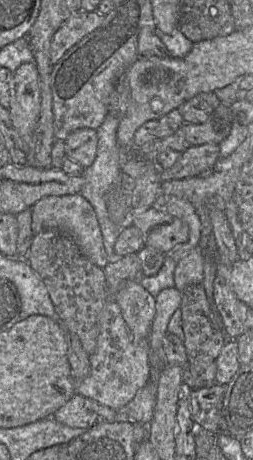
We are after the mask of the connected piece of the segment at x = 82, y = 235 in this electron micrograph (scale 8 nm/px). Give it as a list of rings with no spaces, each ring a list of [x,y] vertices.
[[[80,194],[47,196],[33,205],[31,210],[34,235],[43,230],[55,229],[70,237],[88,260],[104,270],[108,264],[108,258],[104,249],[100,226],[94,209],[83,196]]]

